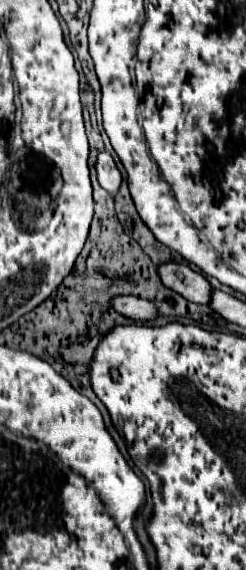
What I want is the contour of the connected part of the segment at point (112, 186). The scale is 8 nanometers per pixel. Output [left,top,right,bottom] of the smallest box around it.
[95,152,121,194]

